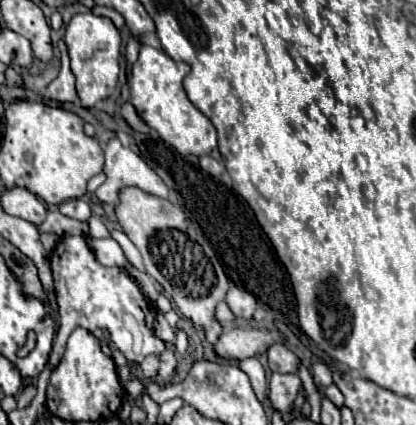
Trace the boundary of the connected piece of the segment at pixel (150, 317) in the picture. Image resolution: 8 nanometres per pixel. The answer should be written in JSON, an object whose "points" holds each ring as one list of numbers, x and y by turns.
{"points":[[66,235,58,241,50,255,56,301,58,301,58,333,54,339,54,351,50,353,50,365,56,367,62,359,66,339,76,327,88,331,102,329,108,333,112,345,126,357,126,365,118,367,118,377,122,387,128,387,132,369,138,367,144,357,160,355,164,351,164,341,154,333,156,309,150,305,146,295,130,279,130,275,120,267,104,267,98,263,90,243,84,235]]}

